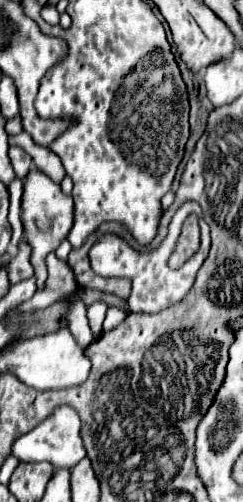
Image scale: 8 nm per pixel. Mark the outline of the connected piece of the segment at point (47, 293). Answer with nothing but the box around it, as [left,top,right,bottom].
[17,253,79,315]

